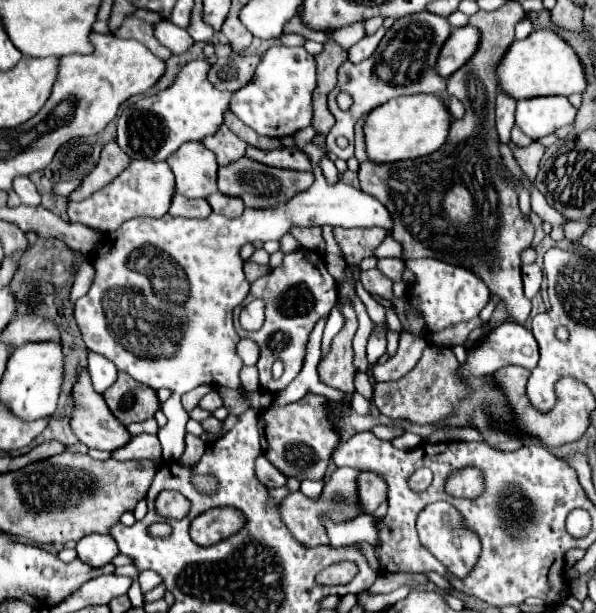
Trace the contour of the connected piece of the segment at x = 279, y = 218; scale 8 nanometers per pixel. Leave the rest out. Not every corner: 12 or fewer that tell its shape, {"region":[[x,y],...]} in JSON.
{"region":[[314,184],[238,218],[132,218],[74,316],[90,352],[181,396],[240,392],[240,248],[292,228],[392,230],[370,194]]}

